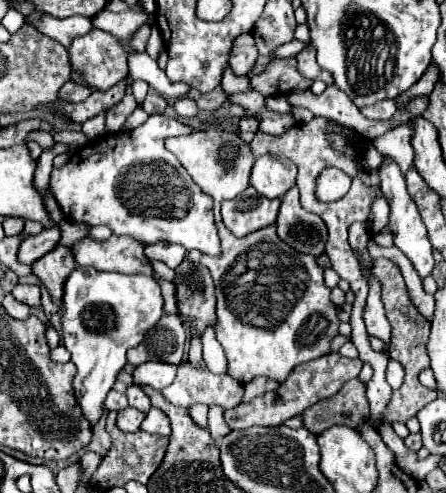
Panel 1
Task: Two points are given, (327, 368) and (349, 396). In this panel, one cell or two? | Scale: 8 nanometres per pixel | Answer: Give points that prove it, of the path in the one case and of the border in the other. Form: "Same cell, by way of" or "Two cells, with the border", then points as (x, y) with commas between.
Two cells, with the border (302, 414), (307, 408), (336, 396), (349, 380), (358, 379)

